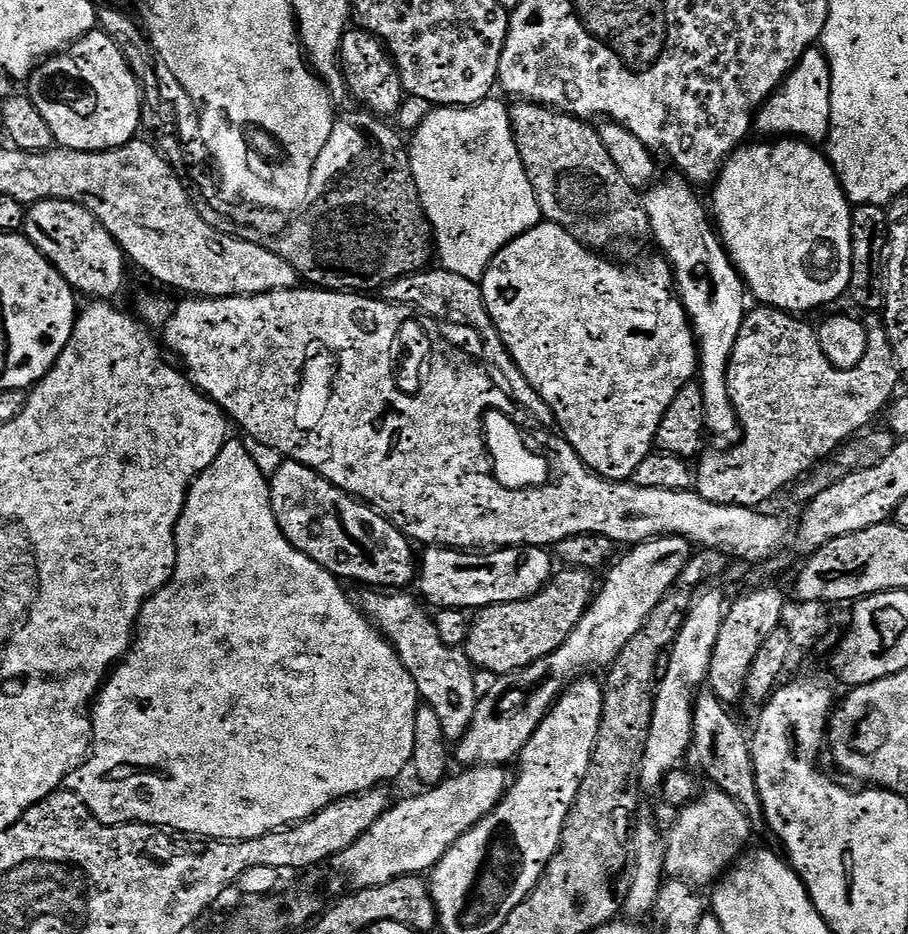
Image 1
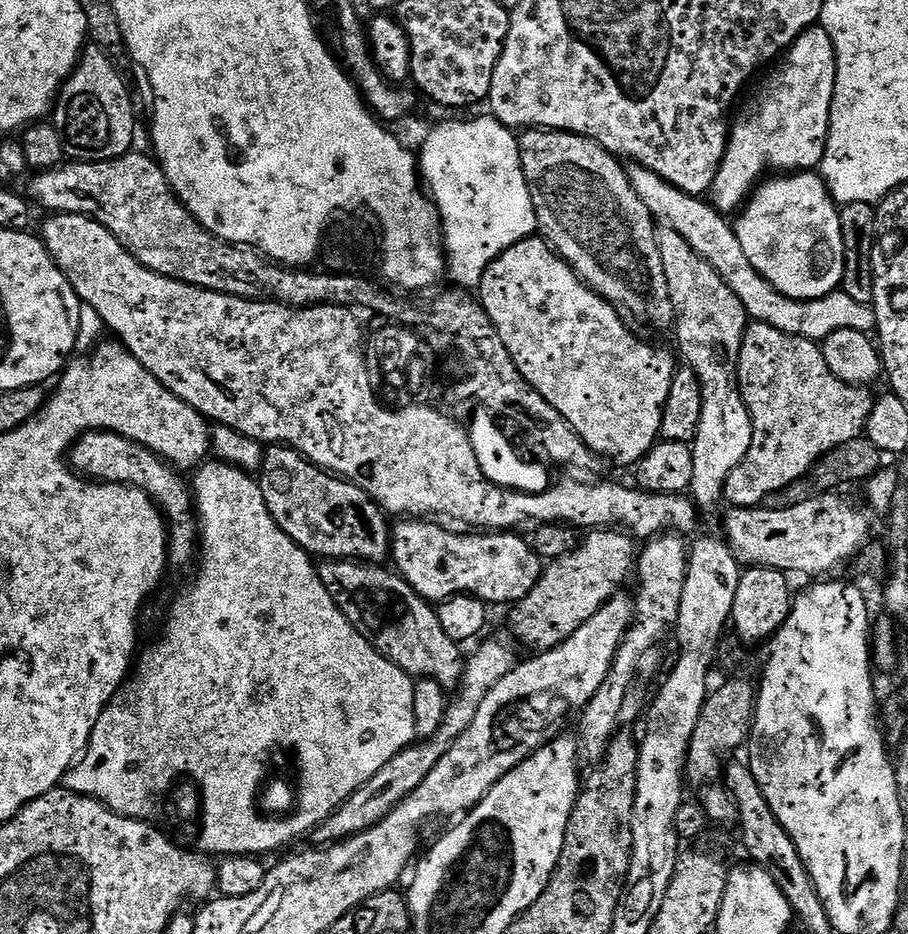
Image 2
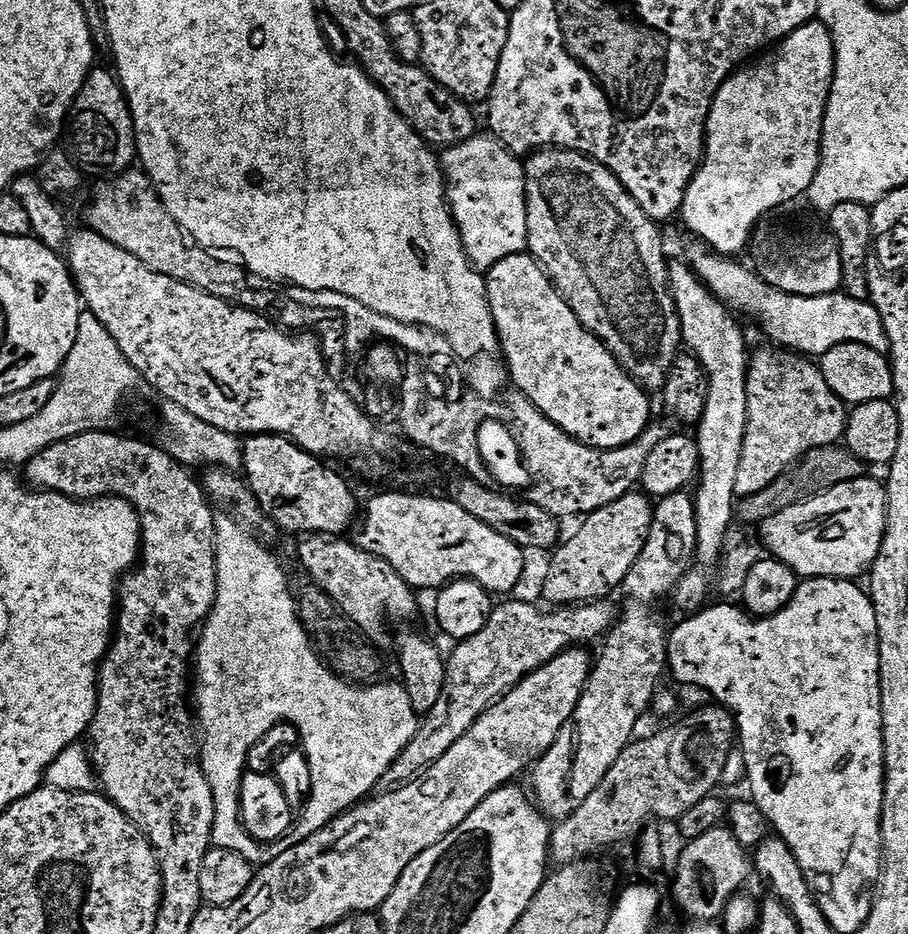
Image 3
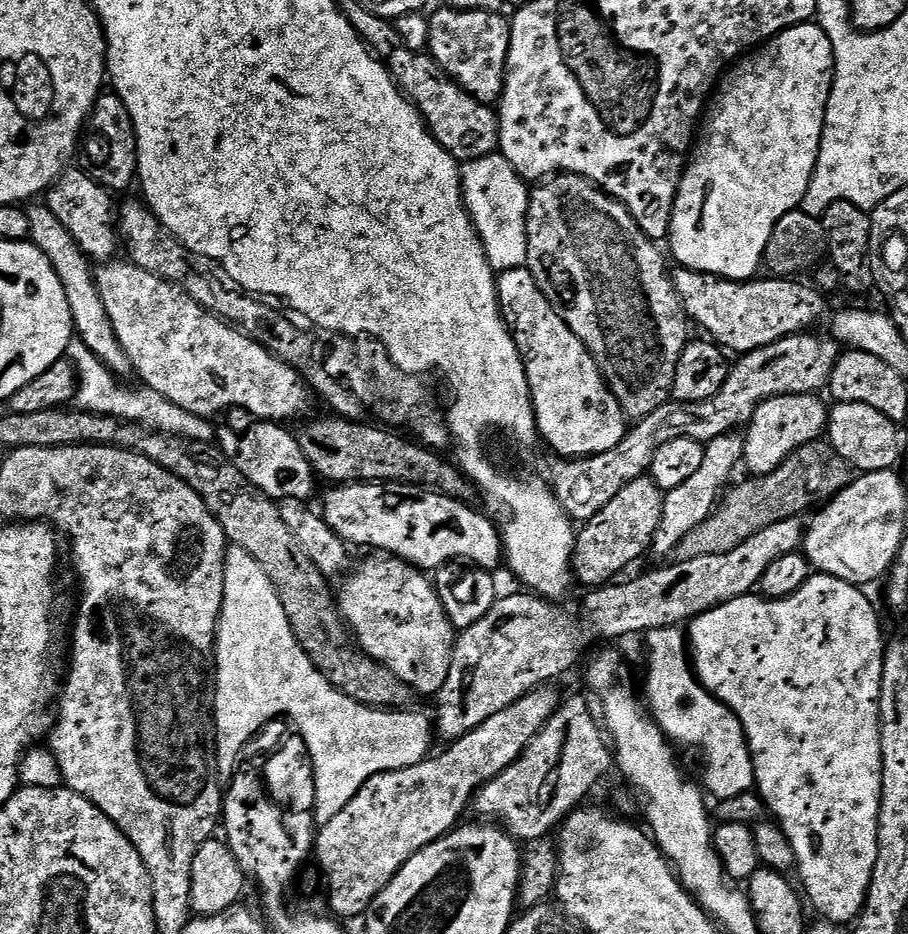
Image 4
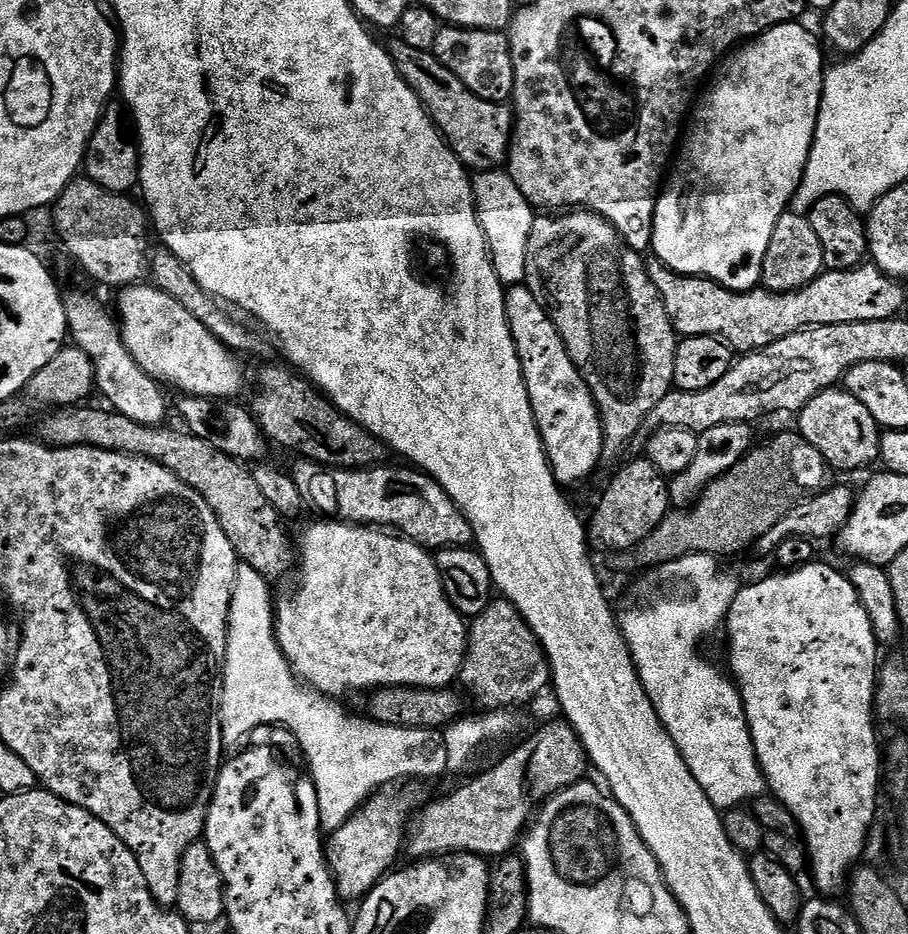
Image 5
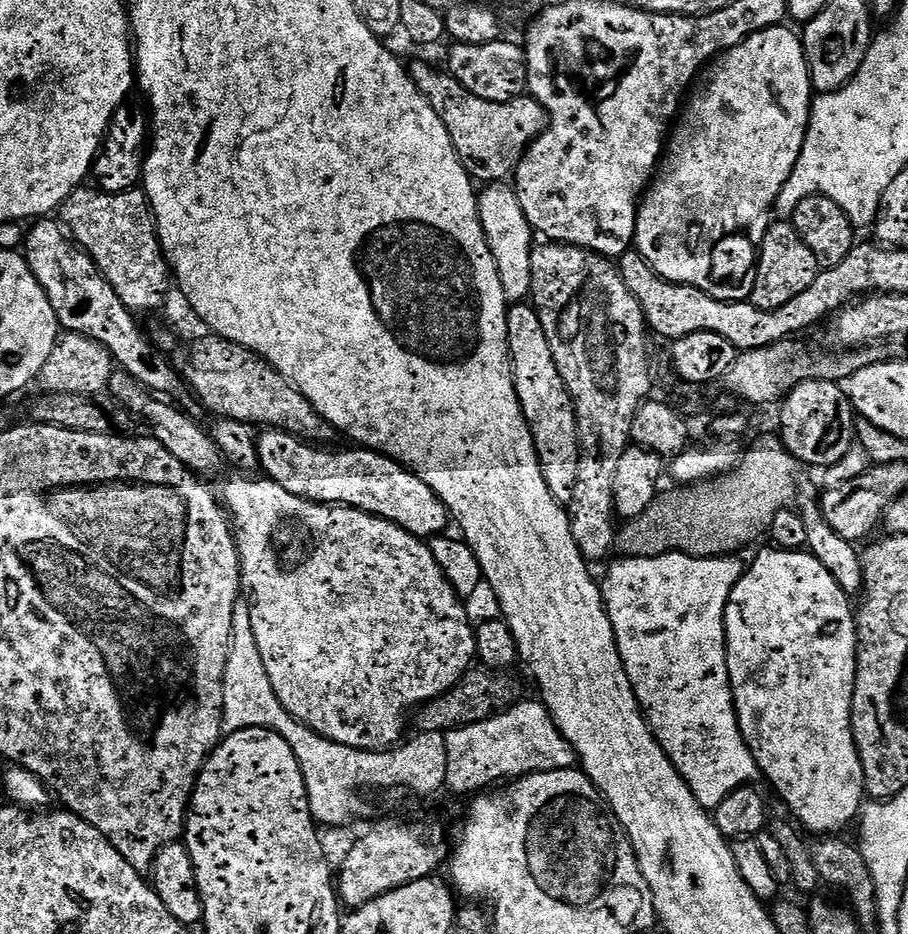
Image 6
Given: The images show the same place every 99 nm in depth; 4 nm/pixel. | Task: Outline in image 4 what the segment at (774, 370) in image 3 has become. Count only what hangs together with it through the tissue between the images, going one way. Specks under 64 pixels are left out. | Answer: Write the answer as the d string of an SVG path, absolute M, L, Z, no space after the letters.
M816 394L806 396L775 396L764 400L756 407L752 420L743 433L743 467L749 468L752 476L765 476L774 470L792 453L807 444L817 443L825 435L828 426L829 405L820 401Z

